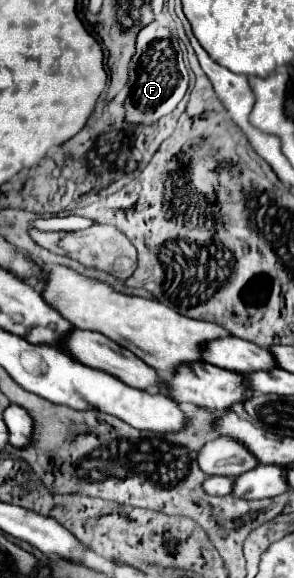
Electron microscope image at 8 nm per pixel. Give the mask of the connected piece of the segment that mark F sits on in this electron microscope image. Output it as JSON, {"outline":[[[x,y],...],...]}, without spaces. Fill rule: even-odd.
{"outline":[[[154,20],[138,34],[136,54],[130,62],[130,84],[132,94],[130,94],[130,106],[126,108],[126,120],[132,124],[158,122],[162,116],[170,114],[186,94],[188,72],[184,68],[184,62],[178,62],[178,52],[170,44],[168,28],[162,26],[160,20]],[[170,66],[182,66],[182,68],[170,68]]]}

